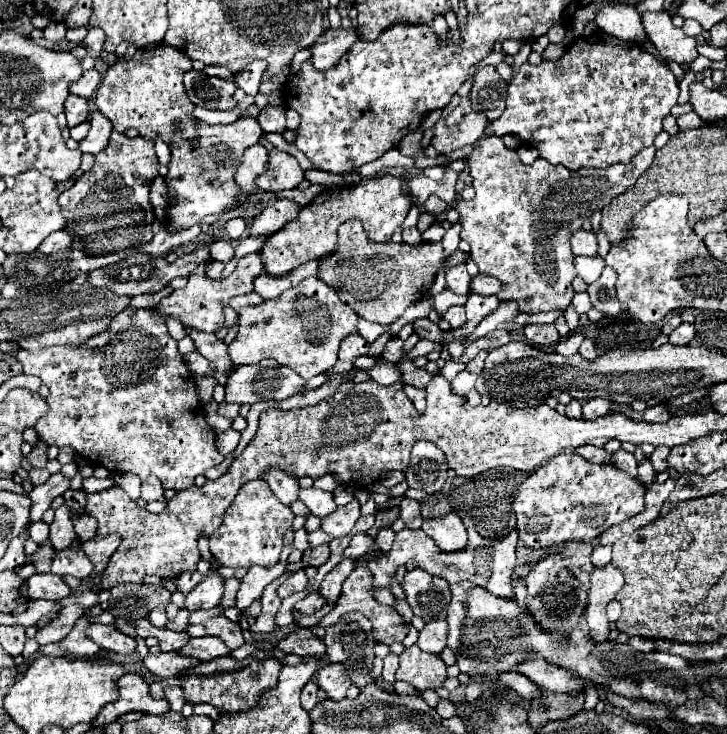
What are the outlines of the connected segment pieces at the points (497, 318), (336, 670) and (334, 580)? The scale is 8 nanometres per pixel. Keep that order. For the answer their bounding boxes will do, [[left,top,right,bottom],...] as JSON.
[[463,302,519,346],[317,664,351,700],[319,558,353,604]]

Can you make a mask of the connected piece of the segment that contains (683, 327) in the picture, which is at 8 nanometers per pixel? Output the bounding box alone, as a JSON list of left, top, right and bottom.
[669,322,695,344]

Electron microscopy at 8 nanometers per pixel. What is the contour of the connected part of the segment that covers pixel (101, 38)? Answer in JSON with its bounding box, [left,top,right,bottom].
[83,28,105,52]

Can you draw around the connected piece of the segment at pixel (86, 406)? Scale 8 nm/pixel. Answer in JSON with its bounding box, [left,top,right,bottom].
[17,308,225,490]

